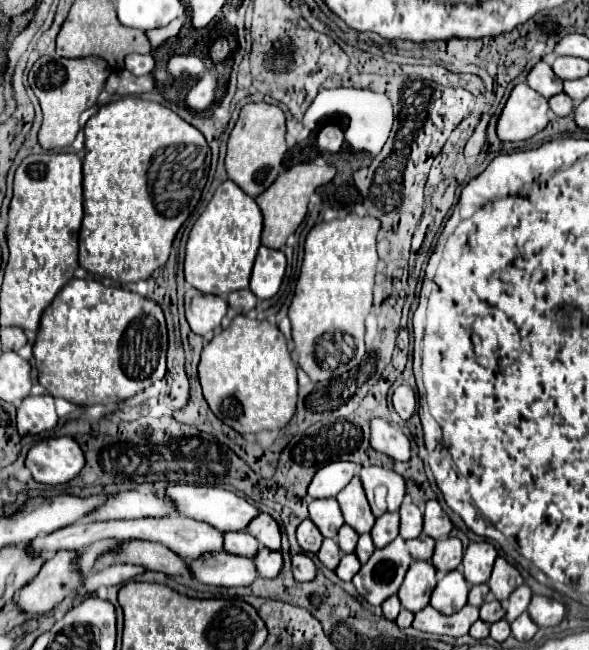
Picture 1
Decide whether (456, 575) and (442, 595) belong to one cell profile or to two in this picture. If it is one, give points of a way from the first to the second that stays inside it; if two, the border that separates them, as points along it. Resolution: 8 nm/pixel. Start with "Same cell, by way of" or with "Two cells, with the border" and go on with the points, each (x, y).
Same cell, by way of (446, 585)

